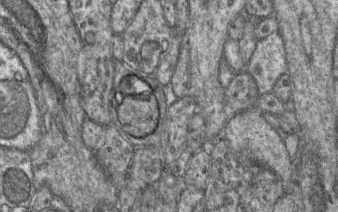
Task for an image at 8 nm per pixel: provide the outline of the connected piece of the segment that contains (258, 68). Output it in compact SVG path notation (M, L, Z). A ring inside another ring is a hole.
M278 31L257 41L244 70L255 80L260 95L273 91L279 77L287 73L284 43Z

